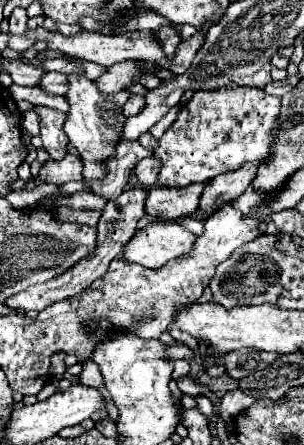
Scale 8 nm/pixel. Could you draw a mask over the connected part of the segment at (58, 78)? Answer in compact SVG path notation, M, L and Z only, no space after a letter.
M47 72L47 76L43 76L41 80L41 88L49 94L59 94L59 96L67 96L69 92L69 82L65 74L59 72Z

